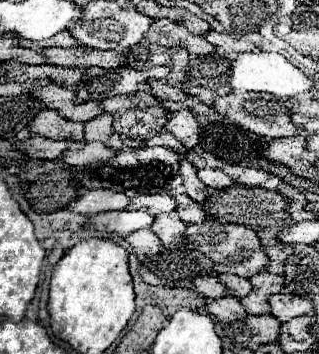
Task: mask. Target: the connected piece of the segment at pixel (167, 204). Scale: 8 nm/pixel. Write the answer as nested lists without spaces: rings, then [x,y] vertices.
[[[156,193],[156,195],[138,195],[130,199],[128,211],[148,211],[150,215],[160,215],[176,209],[174,199],[168,193]]]

